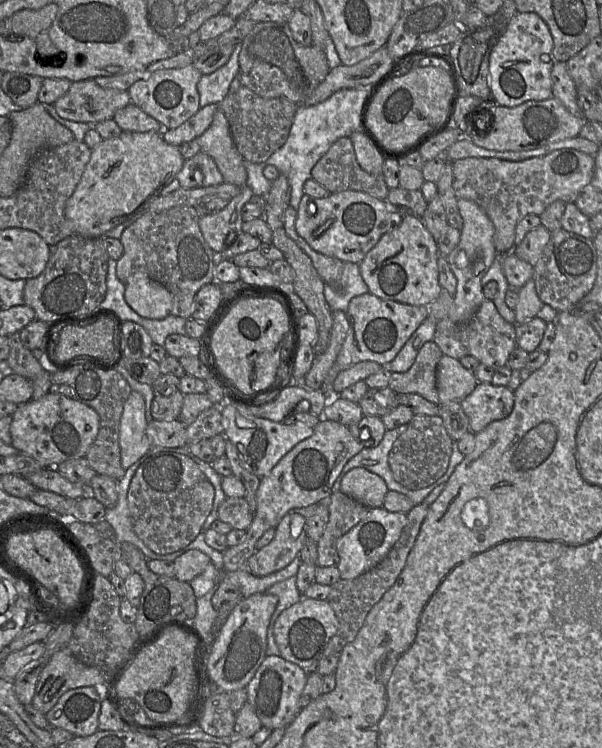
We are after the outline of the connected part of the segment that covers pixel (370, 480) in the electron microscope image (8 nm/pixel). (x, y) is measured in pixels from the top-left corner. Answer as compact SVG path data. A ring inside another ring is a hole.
M363 467L350 470L340 484L340 492L367 508L382 507L388 491L383 478Z

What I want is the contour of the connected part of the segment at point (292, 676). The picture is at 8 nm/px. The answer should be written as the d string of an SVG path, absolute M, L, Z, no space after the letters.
M266 656L254 677L246 686L247 702L253 708L262 726L272 730L286 728L299 714L300 697L308 674L298 665L280 656Z

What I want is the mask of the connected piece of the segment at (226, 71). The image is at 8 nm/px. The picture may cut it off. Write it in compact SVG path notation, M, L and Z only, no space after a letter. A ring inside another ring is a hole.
M235 49L228 62L210 74L201 76L197 90L200 107L209 104L219 105L229 92L230 84L239 74L239 49Z

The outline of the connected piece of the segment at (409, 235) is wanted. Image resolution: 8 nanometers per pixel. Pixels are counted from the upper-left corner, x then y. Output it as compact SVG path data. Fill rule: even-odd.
M404 215L401 223L386 232L359 263L369 293L411 306L429 306L442 291L438 282L438 246L422 218Z

